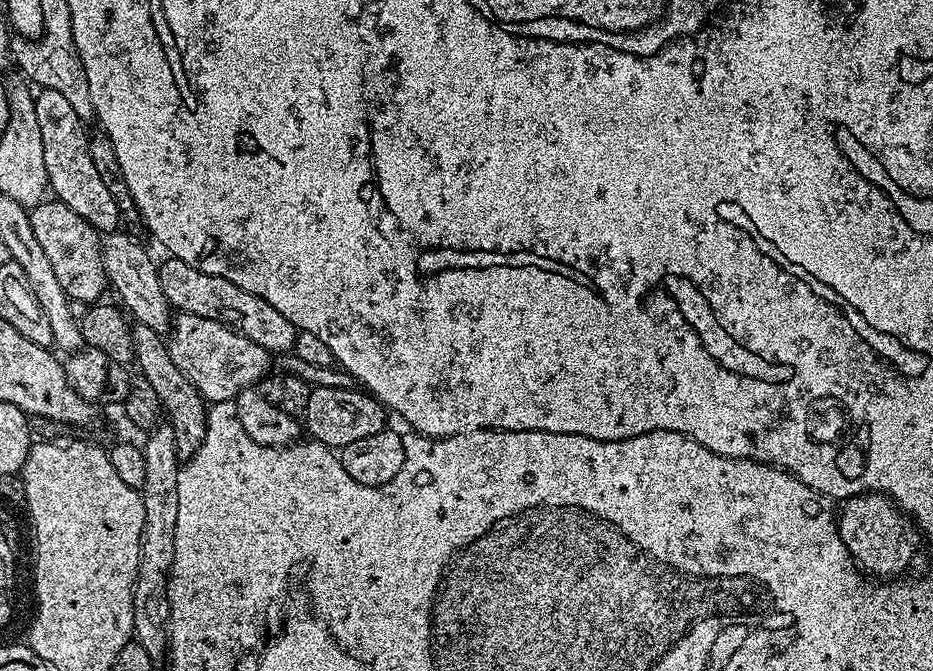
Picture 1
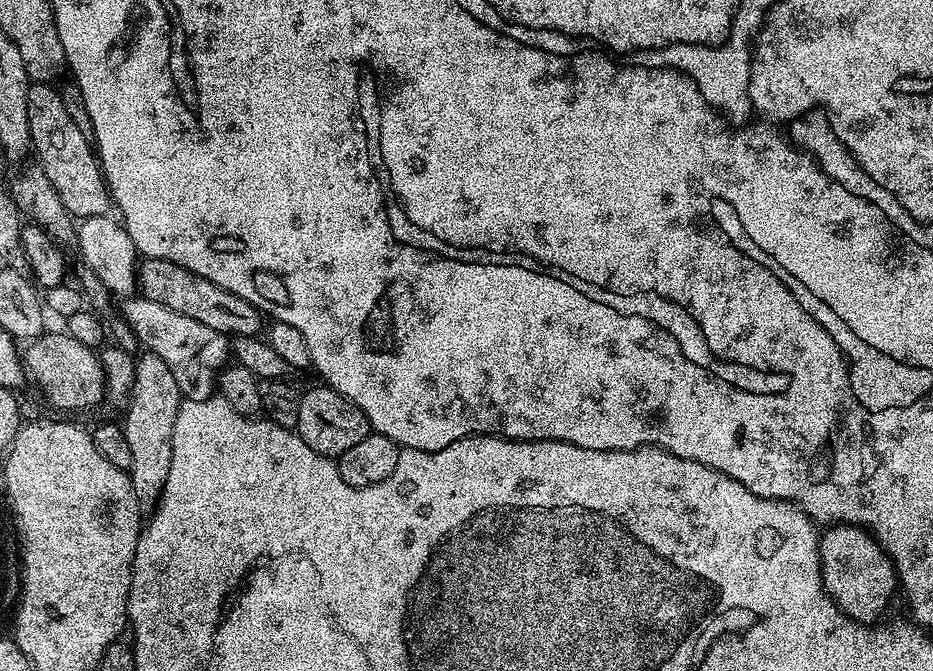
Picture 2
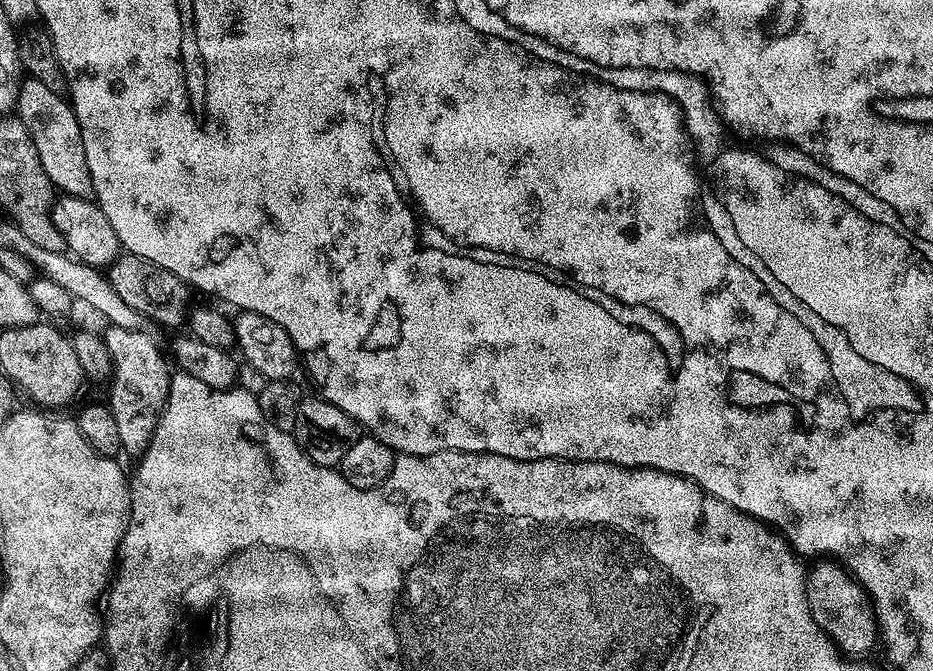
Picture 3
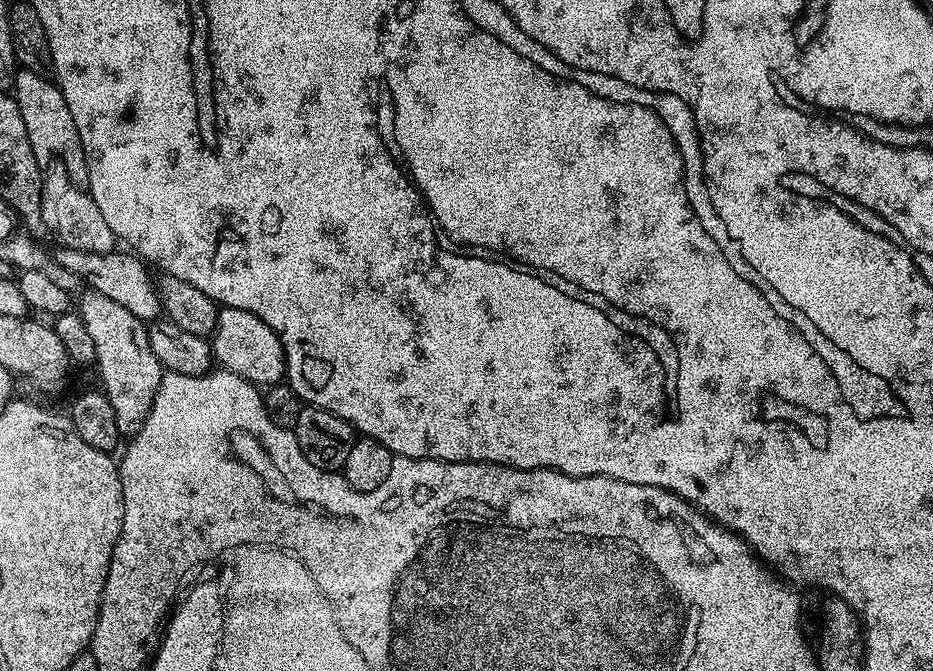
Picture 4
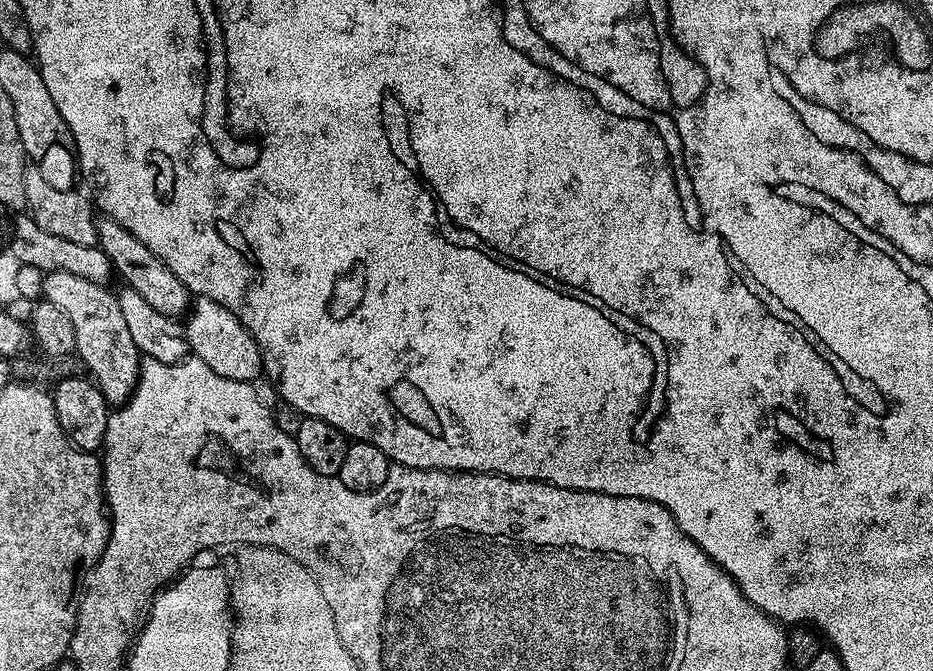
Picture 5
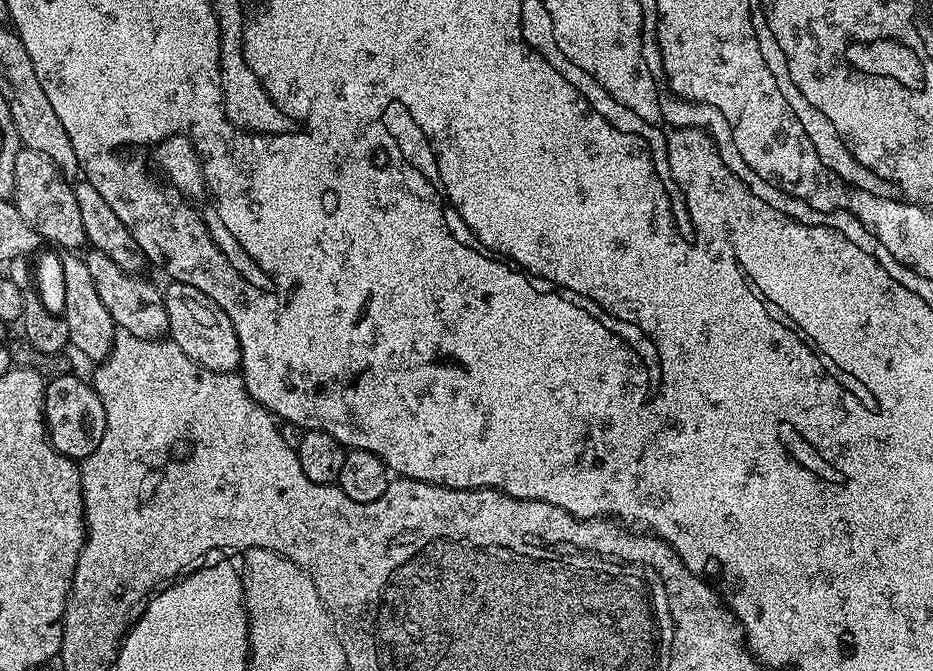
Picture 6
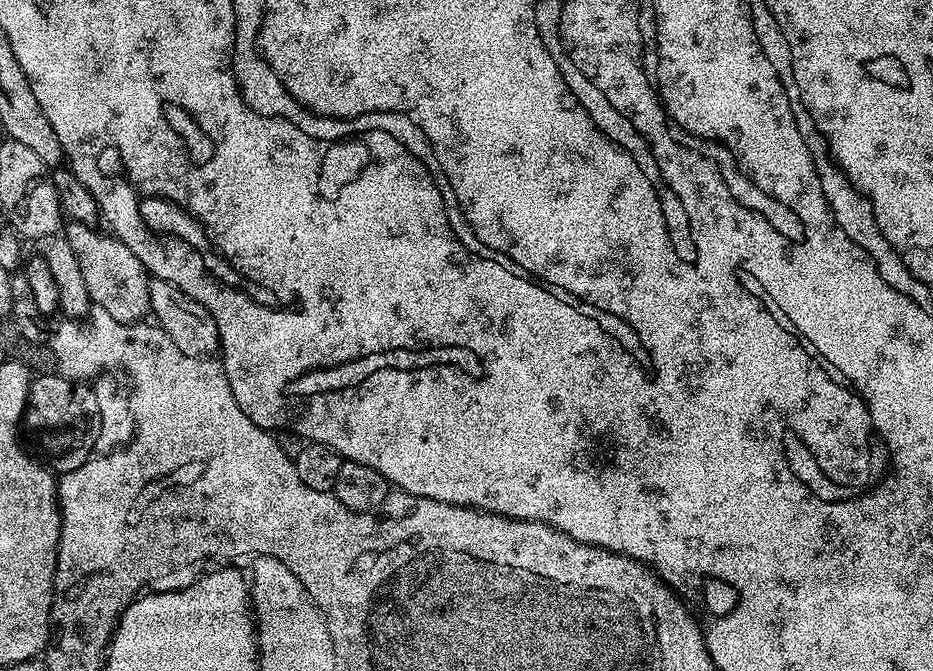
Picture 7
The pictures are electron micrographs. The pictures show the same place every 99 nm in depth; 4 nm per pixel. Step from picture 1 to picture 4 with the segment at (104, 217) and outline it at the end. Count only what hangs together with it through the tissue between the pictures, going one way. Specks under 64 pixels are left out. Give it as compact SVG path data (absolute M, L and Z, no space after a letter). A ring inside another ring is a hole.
M31 70L17 71L14 81L14 99L21 111L26 132L36 156L57 156L64 172L68 175L67 183L71 187L87 189L88 167L86 154L82 150L82 142L78 138L78 126L74 126L74 114L70 114L70 106L66 106L66 98L62 90L47 75Z

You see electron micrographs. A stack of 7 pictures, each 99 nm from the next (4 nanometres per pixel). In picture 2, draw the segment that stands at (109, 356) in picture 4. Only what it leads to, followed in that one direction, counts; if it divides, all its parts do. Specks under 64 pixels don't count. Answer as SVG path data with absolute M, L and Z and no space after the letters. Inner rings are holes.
M141 351L135 357L135 362L134 390L128 400L128 407L122 412L122 427L126 443L130 445L130 466L126 471L132 479L132 489L141 509L152 510L160 500L166 478L170 474L174 422L178 418L182 397L178 382L174 382L174 374L170 374L166 362L162 362L158 354Z

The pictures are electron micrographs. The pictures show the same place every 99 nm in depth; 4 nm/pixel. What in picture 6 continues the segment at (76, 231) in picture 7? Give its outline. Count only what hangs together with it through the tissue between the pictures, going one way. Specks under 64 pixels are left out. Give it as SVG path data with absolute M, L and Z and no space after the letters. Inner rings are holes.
M95 250L89 253L84 256L84 261L90 270L90 278L94 278L98 298L102 298L102 306L110 310L110 318L116 324L117 329L134 334L134 338L161 339L167 333L168 319L158 288L156 292L154 285L147 284L143 280L145 278L143 275L122 270L122 266L118 266L111 258L106 258L106 254Z

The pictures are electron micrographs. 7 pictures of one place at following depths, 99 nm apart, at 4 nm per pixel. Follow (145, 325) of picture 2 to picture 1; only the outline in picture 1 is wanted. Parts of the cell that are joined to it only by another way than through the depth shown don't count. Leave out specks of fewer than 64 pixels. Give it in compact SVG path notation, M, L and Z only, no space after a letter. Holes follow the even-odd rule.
M176 312L166 341L170 358L174 358L178 370L190 378L192 385L203 394L209 405L235 401L238 393L259 385L270 372L270 353L258 346L258 342L250 342L250 338L238 334L222 322L198 318L198 314Z

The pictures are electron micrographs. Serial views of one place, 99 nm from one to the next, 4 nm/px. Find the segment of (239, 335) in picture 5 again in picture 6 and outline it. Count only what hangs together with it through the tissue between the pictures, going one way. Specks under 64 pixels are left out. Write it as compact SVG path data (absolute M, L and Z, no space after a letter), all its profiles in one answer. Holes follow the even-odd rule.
M177 280L167 286L169 288L162 292L168 319L167 335L176 343L178 350L206 370L236 372L240 367L240 343L238 334L234 334L234 322L230 322L226 310L222 310L218 302L206 298L206 294L194 286L186 286Z

